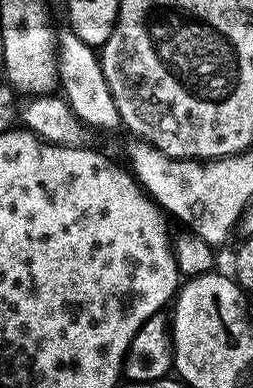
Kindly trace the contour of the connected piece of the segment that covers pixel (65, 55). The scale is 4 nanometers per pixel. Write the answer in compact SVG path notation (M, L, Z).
M69 29L58 31L56 35L58 53L58 87L61 98L66 100L75 118L87 128L98 131L114 131L122 127L122 118L112 101L108 81L104 81L104 69L99 52L89 47L76 33Z

